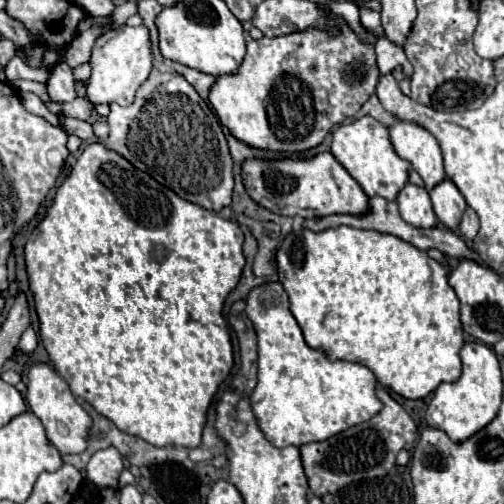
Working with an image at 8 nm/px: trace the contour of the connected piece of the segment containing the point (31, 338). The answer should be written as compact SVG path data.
M28 326L28 328L24 330L22 338L20 338L20 350L22 350L22 352L28 352L28 354L34 352L34 350L36 350L36 340L38 340L38 336L36 336L34 328Z

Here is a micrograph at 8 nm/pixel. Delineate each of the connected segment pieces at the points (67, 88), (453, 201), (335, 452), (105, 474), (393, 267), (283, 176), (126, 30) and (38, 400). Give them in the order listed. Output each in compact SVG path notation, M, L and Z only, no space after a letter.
M60 62L48 78L48 94L54 102L64 103L70 102L76 98L76 90L74 90L74 76L72 76L72 68L66 62Z
M444 180L440 182L434 190L430 190L430 198L432 198L432 206L434 212L438 216L438 220L452 230L454 234L458 232L458 222L462 220L462 214L466 210L466 200L460 194L460 190L454 186L452 180Z
M378 388L376 396L382 400L384 406L372 420L368 420L364 424L356 424L328 440L304 444L300 448L302 464L306 470L308 482L310 482L310 490L316 496L324 496L326 492L334 494L342 486L358 482L358 480L386 476L388 470L396 462L396 454L402 448L406 448L408 452L414 448L418 430L416 430L416 424L410 418L410 414L384 388Z
M108 446L90 458L86 476L92 484L96 484L96 488L118 488L118 476L122 468L122 454L114 446Z
M338 226L322 232L302 230L300 236L286 236L276 252L276 268L282 286L290 296L290 310L298 320L306 342L324 348L330 360L346 360L368 366L376 380L396 394L418 400L438 388L440 382L460 378L460 348L464 332L460 326L460 302L448 284L450 270L430 260L424 250L402 242L402 238Z
M320 152L312 158L248 158L242 162L242 182L246 194L258 206L280 216L314 218L328 214L364 214L368 210L368 196L330 152Z
M120 26L112 32L102 34L92 48L90 58L92 74L86 84L88 100L92 104L112 104L118 102L120 106L128 106L134 102L134 94L140 84L150 76L152 70L152 50L150 50L150 36L146 26Z
M34 364L28 372L28 392L26 400L30 410L40 418L46 430L48 442L62 454L82 454L88 446L88 430L92 418L84 412L84 408L76 402L74 394L70 392L68 384L48 366L48 364Z

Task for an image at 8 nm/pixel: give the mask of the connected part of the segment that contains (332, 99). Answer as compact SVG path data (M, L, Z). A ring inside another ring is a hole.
M318 2L326 26L338 26L338 34L316 26L286 36L248 40L246 58L234 74L222 74L210 88L210 104L230 132L254 146L280 152L300 152L318 146L332 126L354 116L374 94L380 80L374 44L364 42L350 24ZM308 92L316 114L308 114Z

